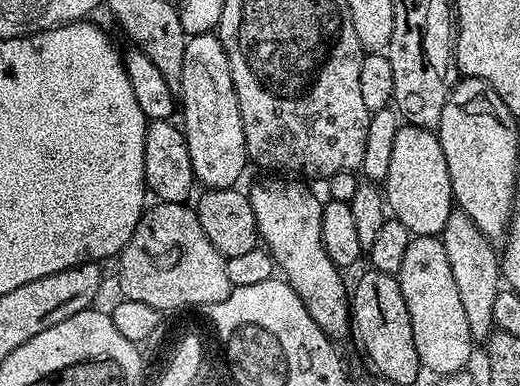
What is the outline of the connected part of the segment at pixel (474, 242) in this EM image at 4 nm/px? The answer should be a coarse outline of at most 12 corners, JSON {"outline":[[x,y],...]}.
{"outline":[[459,210],[442,239],[473,341],[494,331],[497,245]]}

